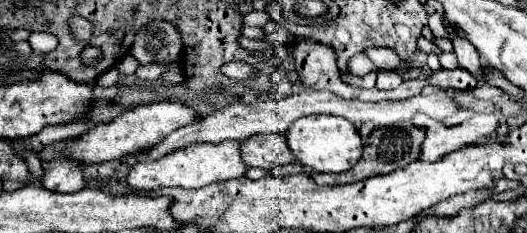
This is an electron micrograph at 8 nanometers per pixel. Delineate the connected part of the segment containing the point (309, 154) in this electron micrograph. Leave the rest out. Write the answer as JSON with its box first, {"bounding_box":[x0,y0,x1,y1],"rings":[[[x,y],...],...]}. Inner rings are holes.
{"bounding_box":[288,115,362,173],"rings":[[[314,115],[314,117],[302,117],[296,123],[292,123],[288,135],[288,145],[296,159],[310,171],[316,173],[342,173],[356,165],[356,161],[362,155],[362,139],[358,135],[358,129],[334,115]]]}

